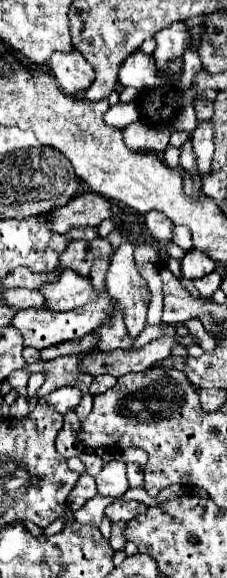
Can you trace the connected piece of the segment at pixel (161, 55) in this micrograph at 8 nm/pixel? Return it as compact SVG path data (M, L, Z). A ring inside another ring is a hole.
M183 22L171 24L169 28L163 28L161 32L155 34L157 48L153 52L159 70L163 72L167 68L167 62L171 58L181 58L187 48L191 48L191 36L187 32L189 28Z

